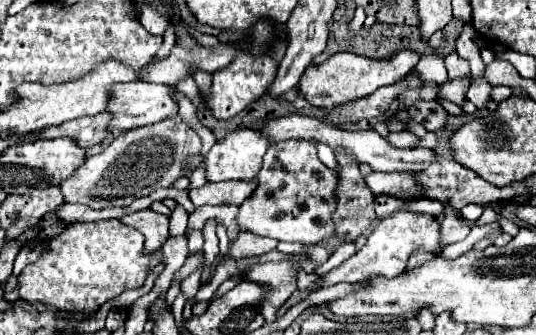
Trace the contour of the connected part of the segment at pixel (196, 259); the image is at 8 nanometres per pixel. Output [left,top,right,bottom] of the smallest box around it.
[173,251,205,283]

